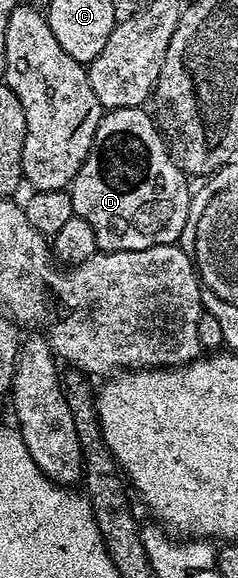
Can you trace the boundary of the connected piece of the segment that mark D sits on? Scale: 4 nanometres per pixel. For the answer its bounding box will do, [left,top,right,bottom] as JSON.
[70,106,192,252]

